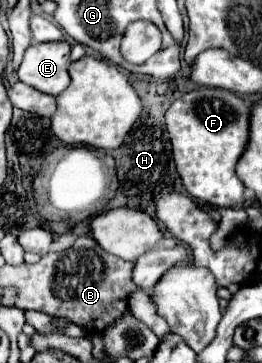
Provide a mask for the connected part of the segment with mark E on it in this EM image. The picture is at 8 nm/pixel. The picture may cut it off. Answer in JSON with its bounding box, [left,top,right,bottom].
[18,41,70,95]

